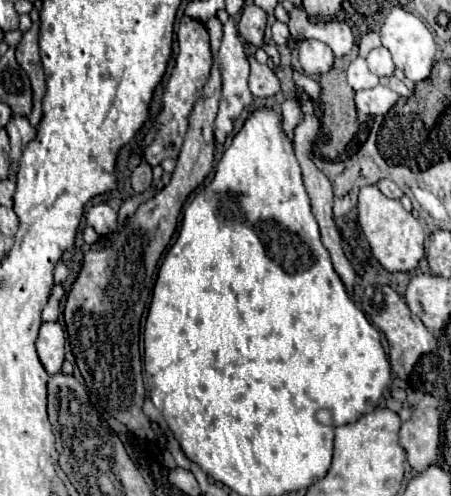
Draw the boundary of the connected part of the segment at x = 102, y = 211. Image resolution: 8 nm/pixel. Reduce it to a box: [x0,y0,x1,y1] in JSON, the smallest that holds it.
[86,203,116,235]

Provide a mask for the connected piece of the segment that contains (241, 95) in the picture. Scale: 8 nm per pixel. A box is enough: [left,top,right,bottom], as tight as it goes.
[214,19,252,145]

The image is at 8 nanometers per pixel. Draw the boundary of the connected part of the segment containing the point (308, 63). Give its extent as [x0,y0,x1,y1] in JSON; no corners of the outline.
[298,39,334,75]

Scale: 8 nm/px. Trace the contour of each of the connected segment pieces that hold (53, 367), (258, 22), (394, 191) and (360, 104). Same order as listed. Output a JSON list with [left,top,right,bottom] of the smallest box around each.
[[36,323,64,375],[238,3,266,47],[378,179,404,199],[356,85,398,115]]

